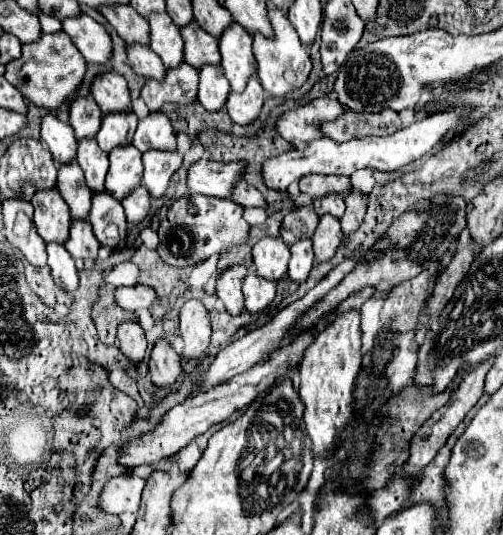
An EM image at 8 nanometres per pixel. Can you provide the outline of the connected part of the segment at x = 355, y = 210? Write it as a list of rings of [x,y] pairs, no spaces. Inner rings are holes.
[[[353,187],[353,193],[349,193],[345,197],[345,213],[343,217],[339,219],[341,221],[341,229],[345,235],[351,235],[361,223],[363,223],[363,217],[365,217],[365,203],[363,203],[363,193],[359,189]]]

